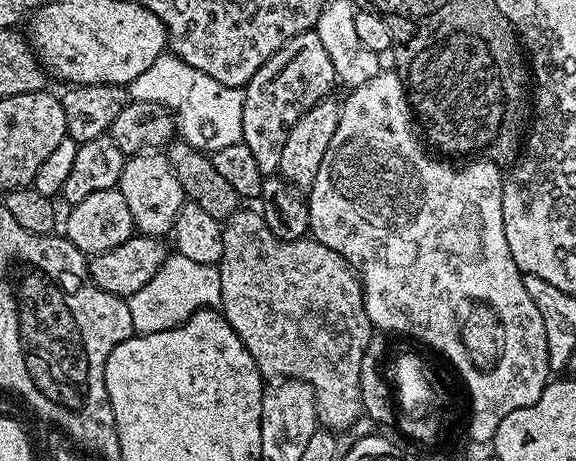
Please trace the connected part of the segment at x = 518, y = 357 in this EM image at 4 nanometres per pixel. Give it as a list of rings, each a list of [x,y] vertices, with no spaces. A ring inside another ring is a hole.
[[[395,71],[378,72],[376,76],[369,78],[369,82],[352,88],[346,93],[347,101],[344,99],[339,109],[337,134],[333,134],[333,142],[329,142],[329,150],[325,150],[325,158],[321,158],[321,170],[317,170],[317,178],[306,197],[309,222],[311,223],[309,232],[314,239],[329,246],[329,250],[341,254],[341,258],[345,258],[347,263],[354,268],[355,274],[363,286],[363,301],[367,316],[376,329],[384,328],[387,332],[400,332],[403,336],[412,336],[413,339],[428,344],[433,351],[440,352],[459,371],[459,376],[463,379],[468,394],[471,395],[471,421],[467,424],[467,432],[471,435],[473,443],[490,445],[497,434],[497,426],[501,426],[501,418],[513,414],[513,410],[533,406],[533,402],[537,402],[537,398],[541,398],[541,394],[548,386],[553,369],[549,366],[549,348],[545,342],[545,322],[542,320],[541,311],[534,305],[533,299],[525,290],[522,281],[524,273],[520,272],[517,262],[513,262],[513,254],[509,254],[509,242],[505,242],[505,222],[501,210],[505,176],[500,165],[496,161],[486,158],[475,158],[463,169],[460,169],[456,175],[455,172],[451,172],[450,168],[443,168],[439,164],[431,163],[431,160],[428,161],[426,156],[423,156],[422,144],[413,127],[411,105],[406,104],[403,97],[400,96],[400,84]],[[459,296],[483,296],[483,300],[491,300],[491,304],[499,304],[499,312],[504,316],[504,323],[508,324],[506,326],[507,339],[513,346],[508,356],[513,358],[513,366],[508,375],[500,375],[495,372],[495,376],[479,376],[479,372],[471,372],[471,364],[467,364],[467,356],[463,356],[463,348],[459,348],[459,340],[455,340],[455,324],[451,324],[451,304],[455,304],[455,300],[459,300]]]

